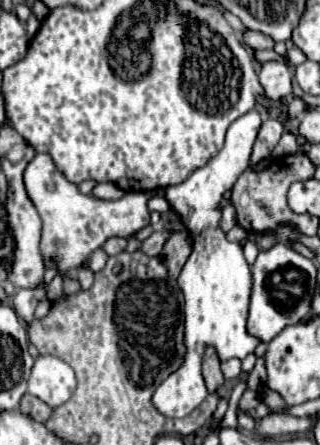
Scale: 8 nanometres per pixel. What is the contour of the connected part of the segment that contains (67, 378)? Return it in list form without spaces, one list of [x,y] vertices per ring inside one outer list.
[[[37,356],[27,380],[27,394],[45,404],[65,404],[75,392],[75,372],[55,356]]]

